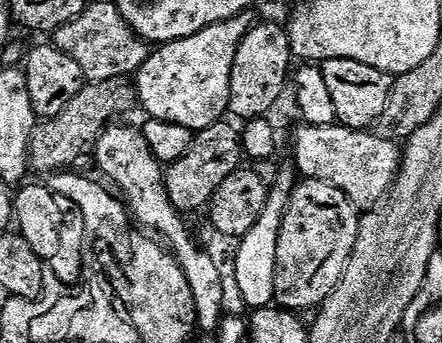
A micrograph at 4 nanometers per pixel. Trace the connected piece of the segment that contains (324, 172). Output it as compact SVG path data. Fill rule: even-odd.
M305 125L299 126L296 133L296 146L292 153L296 156L296 165L300 168L300 177L314 181L325 181L334 187L338 187L348 197L351 205L357 210L367 211L376 208L392 189L396 182L396 173L400 170L400 158L402 149L395 141L378 139L374 131L361 131L359 129L348 129L345 125Z

